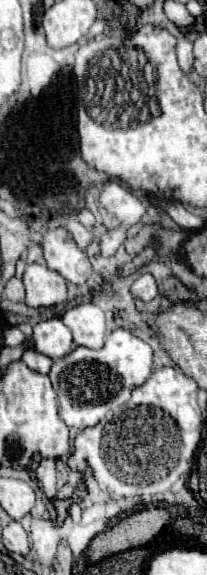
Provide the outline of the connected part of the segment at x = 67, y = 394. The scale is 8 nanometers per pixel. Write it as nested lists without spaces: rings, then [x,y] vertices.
[[[117,329],[107,335],[105,345],[99,351],[77,347],[73,353],[57,359],[49,371],[49,377],[59,393],[63,421],[75,429],[97,425],[107,411],[127,403],[131,391],[149,379],[151,365],[153,349],[127,329]]]

